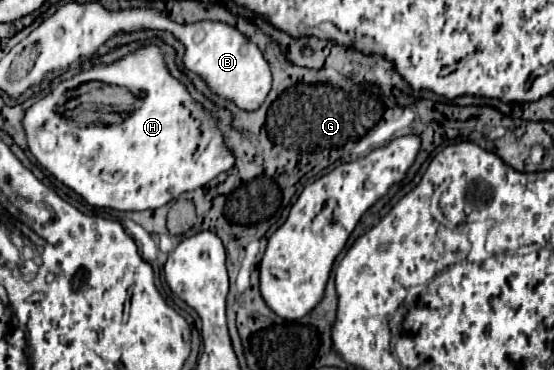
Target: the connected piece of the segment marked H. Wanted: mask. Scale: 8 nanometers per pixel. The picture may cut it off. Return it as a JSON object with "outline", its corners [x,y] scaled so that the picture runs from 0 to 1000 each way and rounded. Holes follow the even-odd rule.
{"outline":[[[255,122],[244,138],[233,138],[226,154],[193,170],[193,176],[168,176],[157,192],[143,192],[135,208],[110,219],[99,230],[74,273],[60,278],[42,311],[42,349],[49,365],[52,408],[63,430],[110,495],[128,505],[143,522],[161,554],[171,559],[197,559],[211,570],[262,570],[283,565],[319,538],[334,516],[348,516],[356,505],[374,500],[395,468],[413,462],[424,446],[421,408],[406,392],[406,370],[392,343],[384,311],[356,278],[338,230],[312,208],[301,186],[298,149],[283,122]],[[157,219],[186,219],[193,230],[222,230],[236,246],[265,246],[251,295],[236,303],[220,335],[197,343],[132,343],[121,338],[110,316],[103,316],[103,295],[117,278],[117,246],[143,235]]]}

